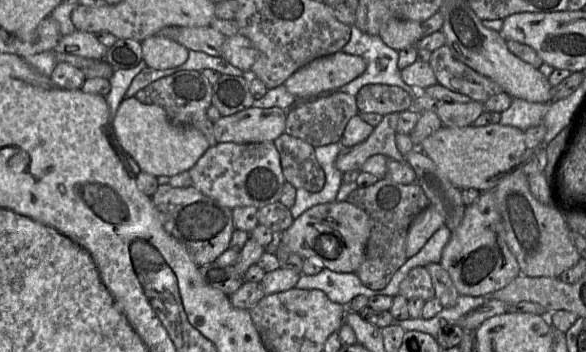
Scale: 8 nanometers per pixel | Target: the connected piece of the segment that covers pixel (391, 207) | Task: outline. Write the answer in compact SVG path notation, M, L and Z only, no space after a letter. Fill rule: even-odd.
M383 177L370 186L358 186L348 194L345 201L362 209L370 220L370 236L364 259L355 273L367 288L382 290L408 259L406 249L409 228L415 218L429 206L429 200L416 182L404 185Z

